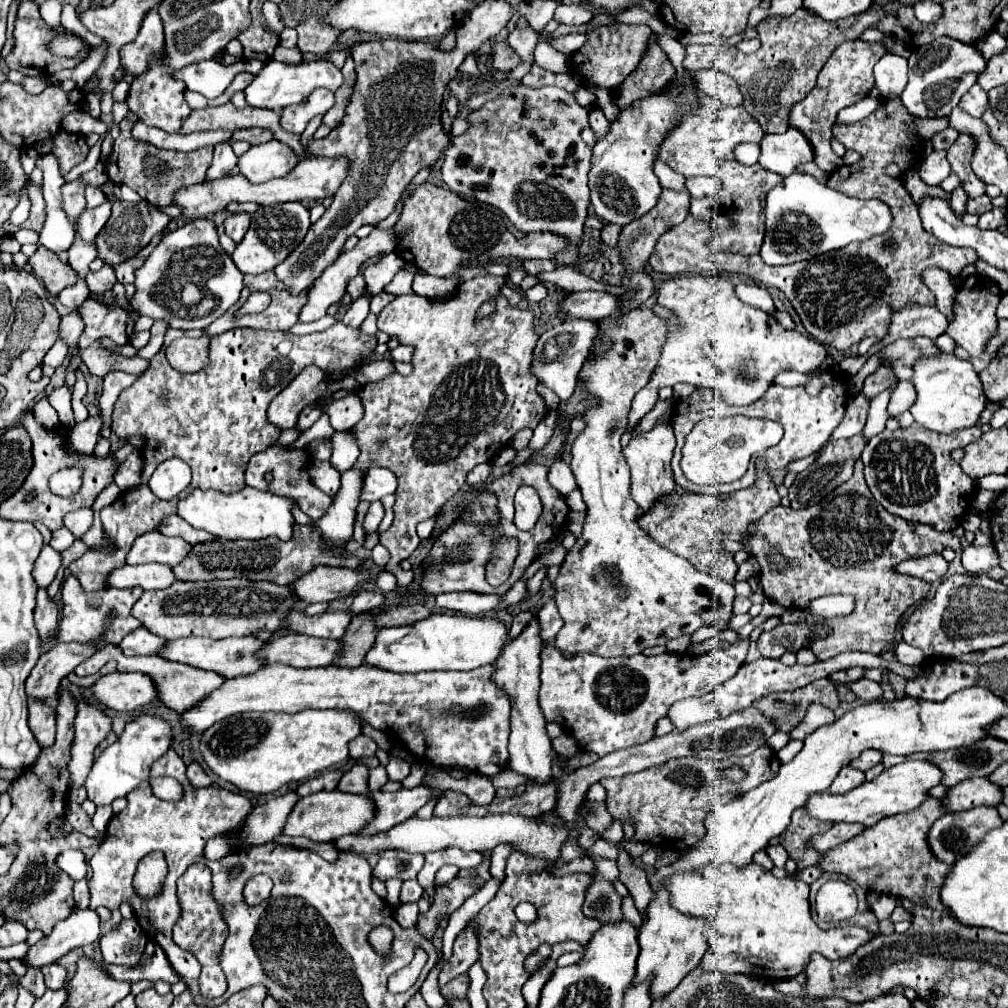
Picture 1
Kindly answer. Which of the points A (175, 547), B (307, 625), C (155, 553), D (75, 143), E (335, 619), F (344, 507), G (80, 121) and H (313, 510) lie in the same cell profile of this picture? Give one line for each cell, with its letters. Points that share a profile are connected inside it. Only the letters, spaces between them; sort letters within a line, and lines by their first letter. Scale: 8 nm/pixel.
A C
B E
D
F
G
H

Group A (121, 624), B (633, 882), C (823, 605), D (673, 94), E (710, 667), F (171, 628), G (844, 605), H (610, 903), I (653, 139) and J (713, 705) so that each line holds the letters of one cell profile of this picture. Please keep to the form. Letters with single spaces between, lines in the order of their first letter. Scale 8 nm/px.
A
B
C G
D I
E
F
H
J

